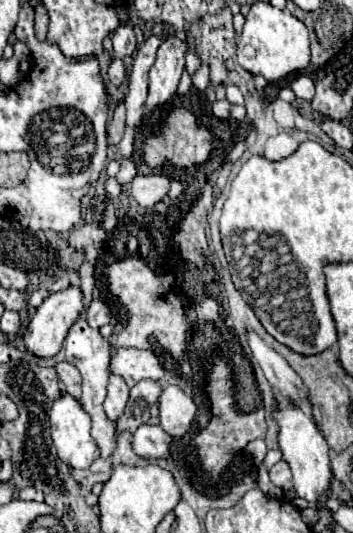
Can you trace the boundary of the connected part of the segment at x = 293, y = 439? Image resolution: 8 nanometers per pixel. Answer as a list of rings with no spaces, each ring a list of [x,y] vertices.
[[[288,404],[286,408],[276,406],[272,410],[272,418],[280,426],[280,450],[282,450],[284,460],[290,464],[296,494],[306,500],[326,502],[328,490],[330,490],[330,480],[332,480],[332,470],[330,470],[330,458],[328,458],[328,444],[326,444],[324,436],[320,434],[318,426],[300,408],[296,408],[292,404]]]

